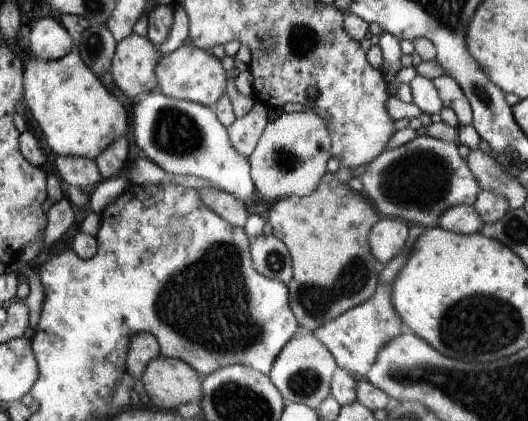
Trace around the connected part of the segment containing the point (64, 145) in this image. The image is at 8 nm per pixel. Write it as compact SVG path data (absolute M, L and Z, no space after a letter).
M72 49L56 60L32 58L24 63L23 77L23 103L33 113L47 145L57 155L94 161L112 141L129 137L130 115L123 103L105 89L77 50Z

